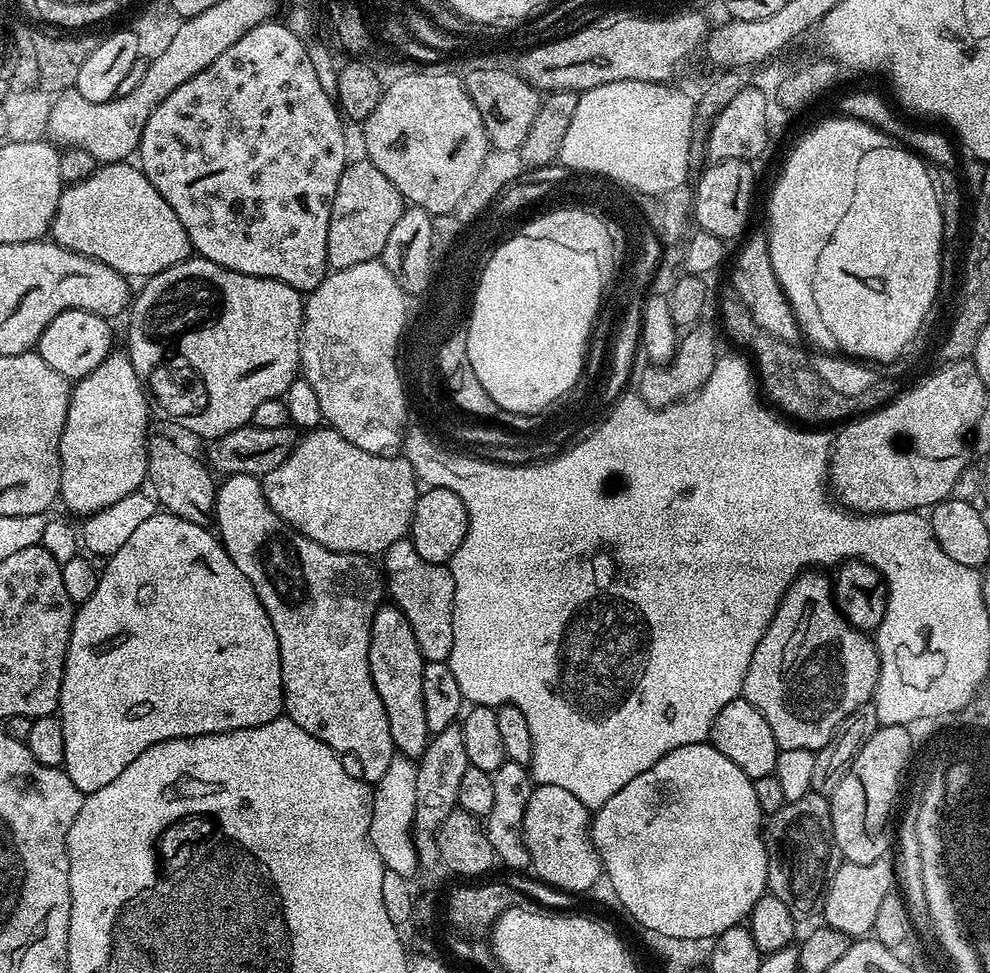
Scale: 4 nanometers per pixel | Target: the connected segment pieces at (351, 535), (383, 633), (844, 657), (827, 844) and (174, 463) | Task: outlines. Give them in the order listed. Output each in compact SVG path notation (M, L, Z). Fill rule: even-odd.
M321 426L313 428L307 434L299 437L297 446L290 454L290 458L286 458L286 462L282 462L282 466L276 467L275 470L270 470L270 474L266 474L262 478L262 491L266 502L274 510L274 514L278 514L281 521L291 531L299 532L301 536L326 546L332 552L359 552L361 554L373 554L372 552L376 552L376 554L383 554L387 548L394 546L394 542L405 539L409 535L412 527L412 515L416 509L416 501L418 499L418 481L407 460L393 458L388 454L379 456L373 452L367 452L358 446L354 446L346 438L342 438L342 434L338 434L334 429Z
M381 603L372 613L372 641L368 651L370 674L374 690L378 690L378 698L382 698L386 710L395 751L402 756L418 758L430 739L422 702L422 670L426 661L418 650L418 638L414 638L414 630L404 617L404 611L395 603L387 603Z
M805 570L793 580L792 585L776 607L774 618L762 634L762 642L750 658L750 666L744 679L743 699L750 702L766 718L774 733L774 742L786 750L810 750L817 752L830 742L836 729L845 718L869 703L876 695L876 683L882 674L880 655L871 635L860 632L845 620L836 606L834 588L820 570Z
M817 792L787 801L767 821L767 891L786 902L786 910L790 910L797 922L823 913L824 894L830 879L830 868L824 863L834 856L835 842L829 797L819 796Z
M153 435L148 445L147 483L152 483L151 495L172 515L186 522L204 524L204 512L211 513L216 507L217 481L203 463L200 464L184 448L171 444L164 436Z

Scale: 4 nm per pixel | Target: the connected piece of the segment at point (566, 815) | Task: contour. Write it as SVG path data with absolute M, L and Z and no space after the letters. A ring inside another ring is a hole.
M536 784L533 787L530 802L526 802L524 841L531 871L553 889L584 894L602 873L600 855L592 841L590 809L578 802L570 790L562 790L562 786Z

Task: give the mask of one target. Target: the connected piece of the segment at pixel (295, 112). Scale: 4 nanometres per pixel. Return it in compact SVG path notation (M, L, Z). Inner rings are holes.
M269 22L254 26L226 54L218 54L202 74L194 74L190 82L182 82L170 98L166 98L150 114L146 122L146 130L142 130L142 138L138 149L138 167L144 177L156 188L158 194L174 210L178 222L186 230L188 240L192 243L193 253L201 260L209 260L223 268L229 268L251 276L265 276L271 280L280 280L301 294L310 294L315 290L324 277L328 275L328 255L326 242L330 230L330 210L332 199L338 186L338 178L342 174L346 161L349 159L348 148L344 145L344 124L337 105L327 97L321 89L321 83L314 74L310 62L309 45L299 36L295 36L284 22Z

